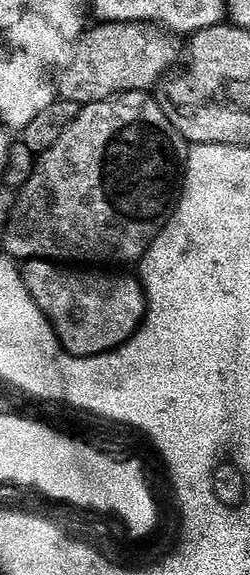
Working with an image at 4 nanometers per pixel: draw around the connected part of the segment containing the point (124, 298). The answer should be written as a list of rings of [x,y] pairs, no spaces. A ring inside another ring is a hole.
[[[30,260],[23,265],[22,275],[26,290],[42,310],[42,314],[52,323],[60,344],[72,356],[101,356],[113,352],[117,346],[125,344],[144,323],[144,312],[148,302],[144,298],[144,285],[135,275],[103,276],[100,270],[77,270],[51,260]]]

